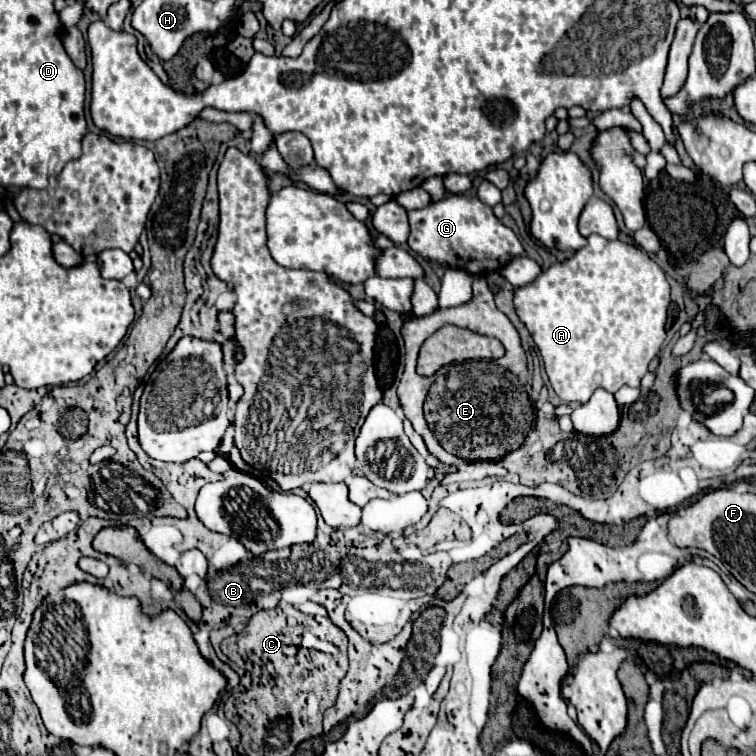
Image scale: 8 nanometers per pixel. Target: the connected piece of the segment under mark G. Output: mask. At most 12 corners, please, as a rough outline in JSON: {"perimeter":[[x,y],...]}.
{"perimeter":[[476,197],[410,211],[430,261],[500,269],[520,241]]}

